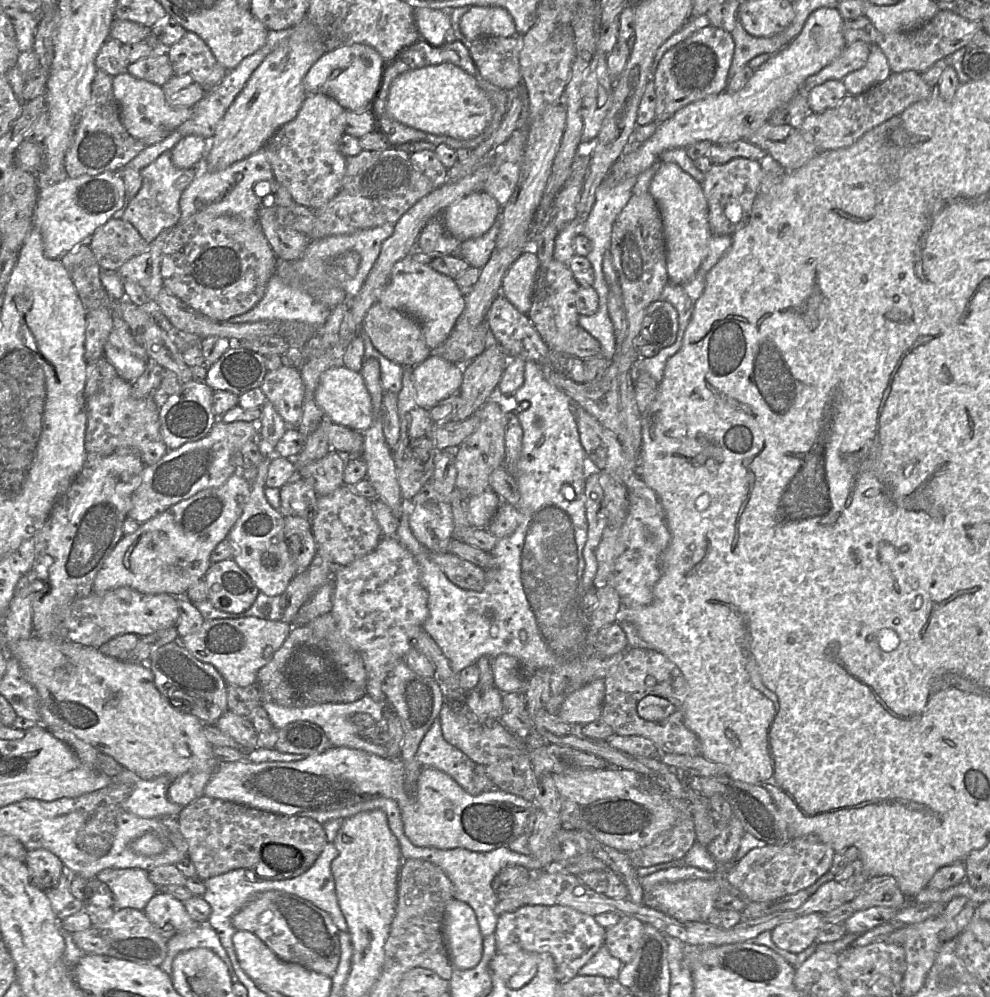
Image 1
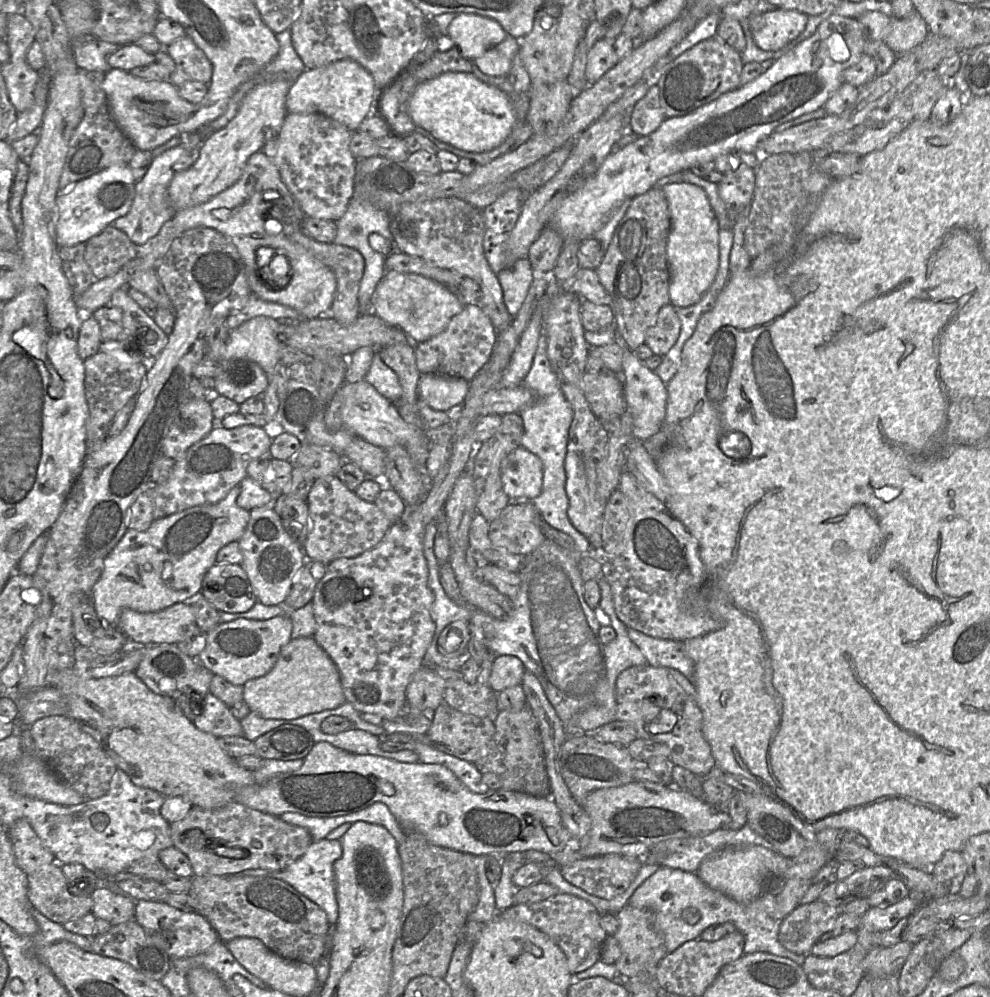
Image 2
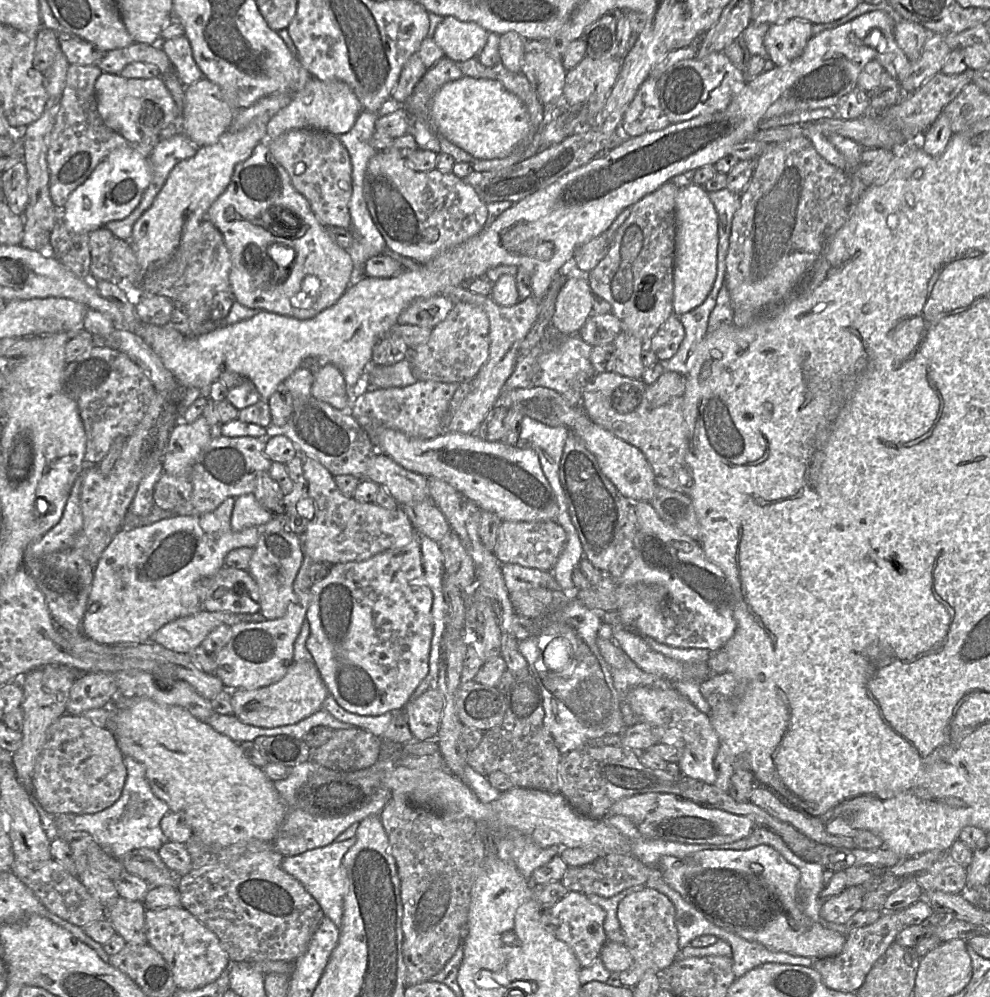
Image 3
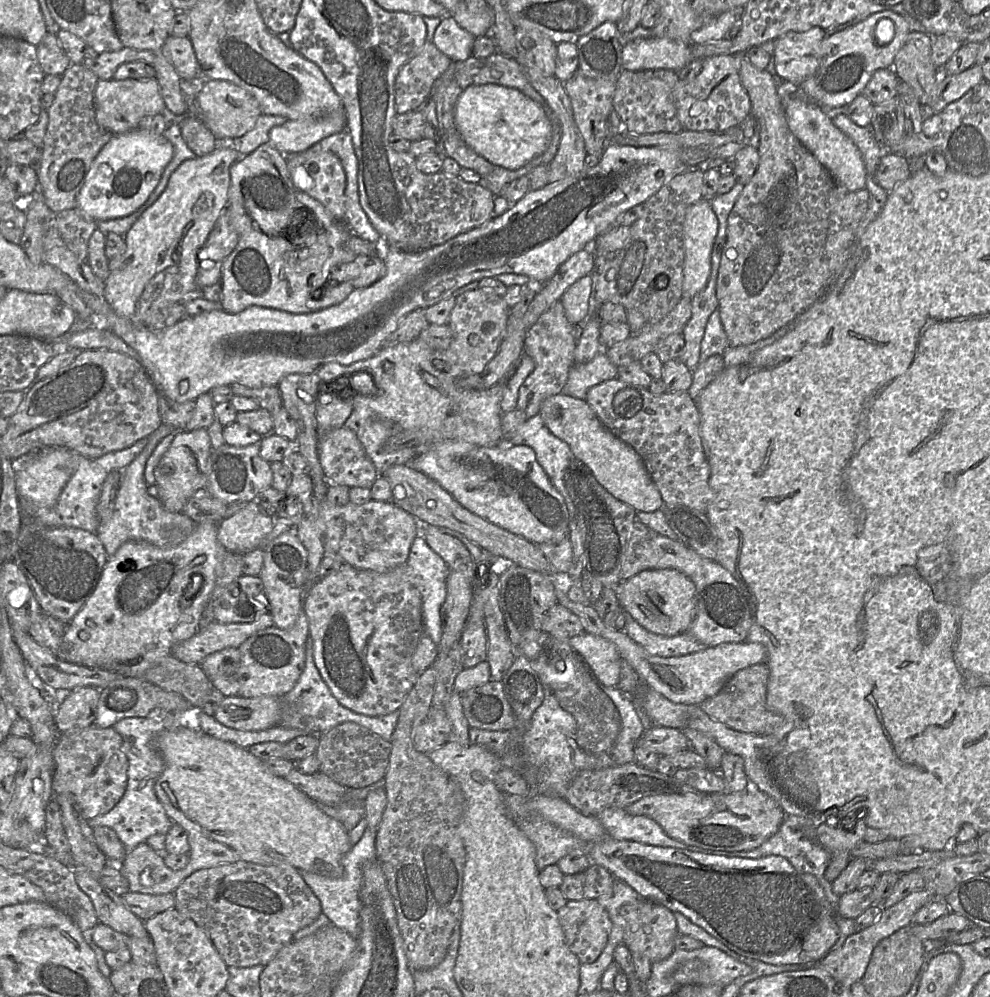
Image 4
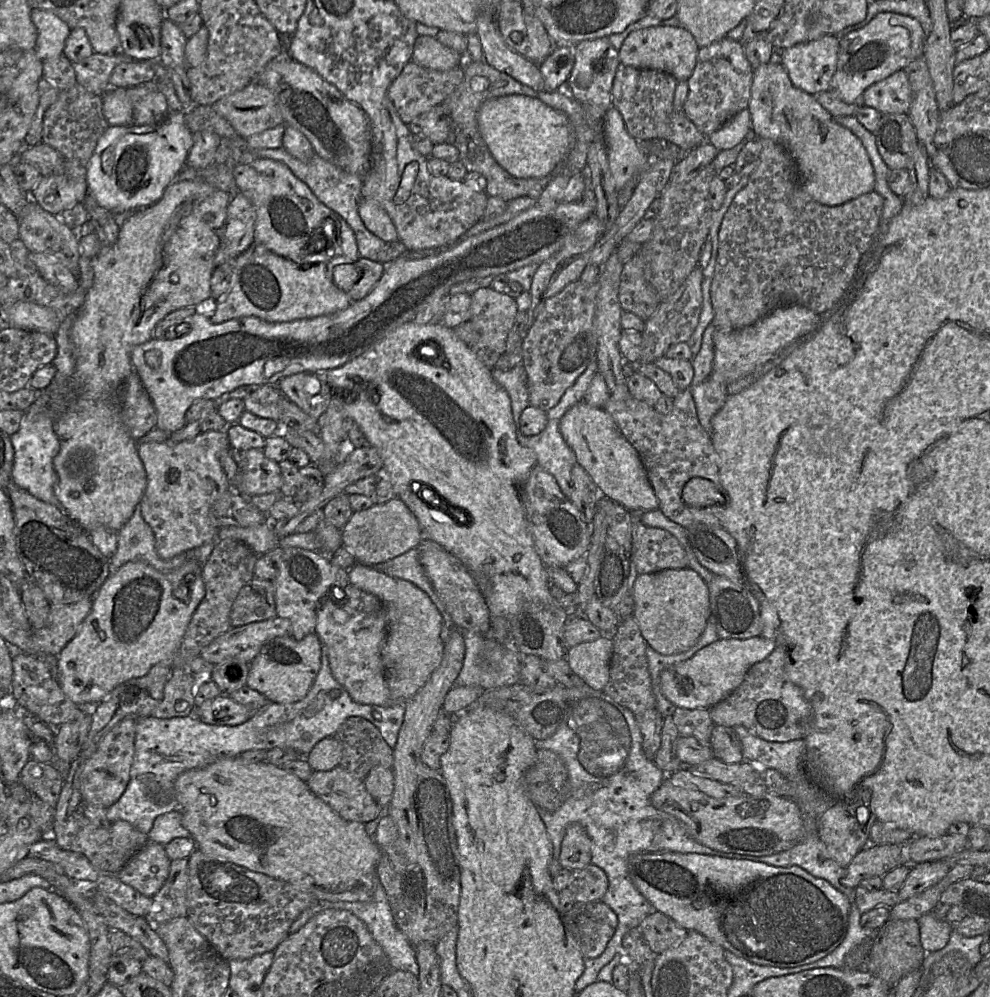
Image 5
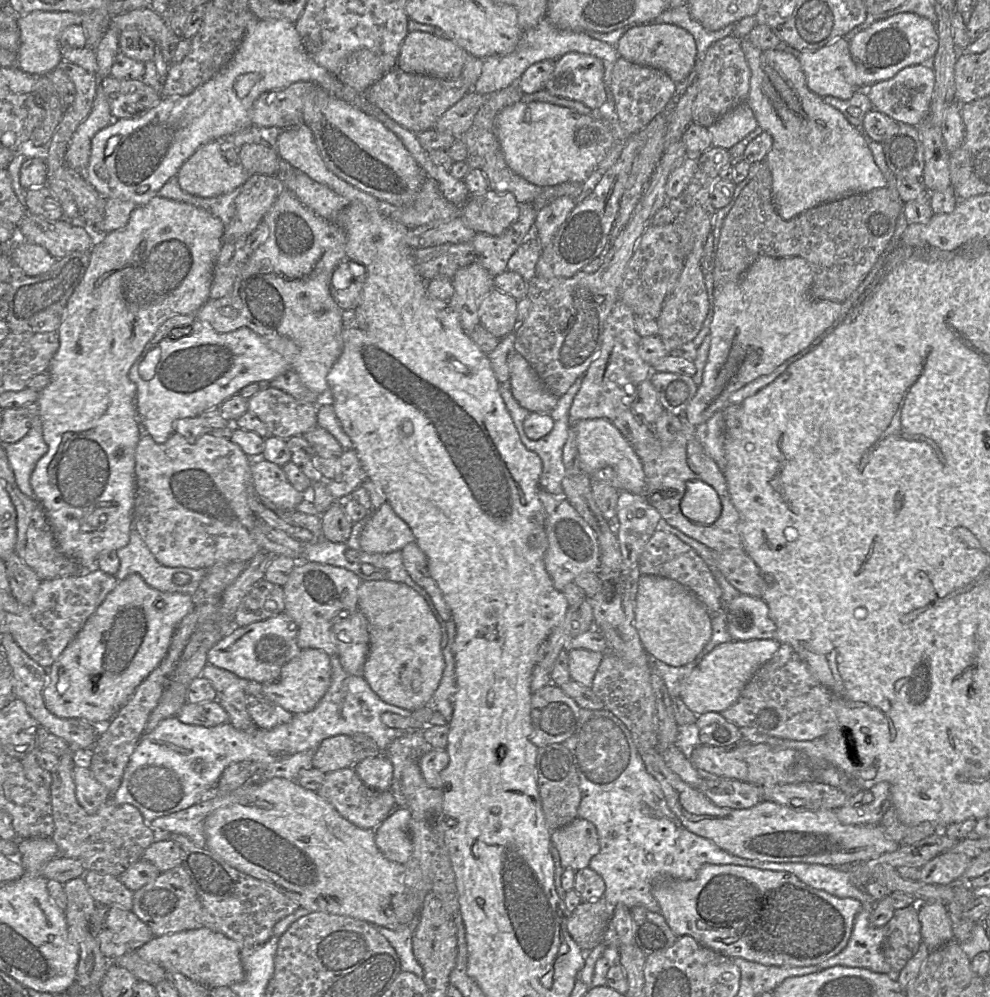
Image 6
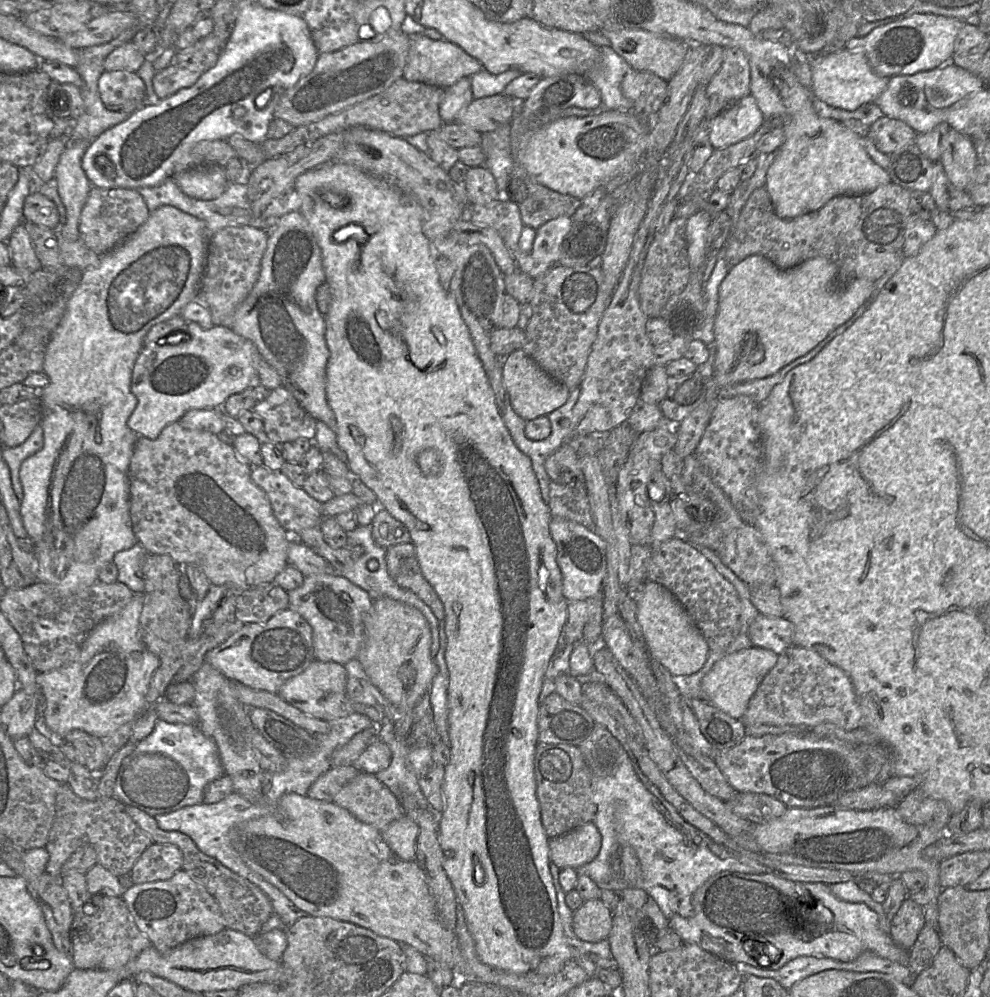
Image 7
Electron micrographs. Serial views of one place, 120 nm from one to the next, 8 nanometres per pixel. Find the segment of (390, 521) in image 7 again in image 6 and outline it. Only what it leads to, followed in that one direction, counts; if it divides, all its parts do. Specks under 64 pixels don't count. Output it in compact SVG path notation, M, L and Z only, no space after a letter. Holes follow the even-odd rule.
M385 502L368 515L360 534L360 550L370 554L388 554L401 551L404 546L415 542L410 527Z

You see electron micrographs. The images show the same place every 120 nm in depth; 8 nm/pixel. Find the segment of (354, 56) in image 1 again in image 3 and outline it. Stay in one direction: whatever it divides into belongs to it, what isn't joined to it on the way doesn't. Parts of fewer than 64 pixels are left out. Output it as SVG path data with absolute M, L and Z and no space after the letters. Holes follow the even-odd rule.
M310 77L304 87L292 96L287 106L280 109L267 124L266 141L297 129L315 129L340 136L355 124L362 106L351 88L341 81L324 82Z

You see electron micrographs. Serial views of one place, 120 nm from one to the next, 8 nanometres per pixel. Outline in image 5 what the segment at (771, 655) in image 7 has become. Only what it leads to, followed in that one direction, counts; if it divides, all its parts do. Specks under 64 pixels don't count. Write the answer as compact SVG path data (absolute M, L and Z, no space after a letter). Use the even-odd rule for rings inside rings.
M762 636L719 639L690 659L663 670L660 677L661 691L676 707L709 710L732 694L741 685L748 670L764 660L776 647L773 640Z

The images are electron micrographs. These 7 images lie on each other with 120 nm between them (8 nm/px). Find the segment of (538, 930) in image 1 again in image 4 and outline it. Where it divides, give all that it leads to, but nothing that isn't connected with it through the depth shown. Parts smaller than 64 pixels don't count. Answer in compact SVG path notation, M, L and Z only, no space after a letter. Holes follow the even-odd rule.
M596 899L569 900L557 916L568 948L581 963L595 962L612 929L607 910Z

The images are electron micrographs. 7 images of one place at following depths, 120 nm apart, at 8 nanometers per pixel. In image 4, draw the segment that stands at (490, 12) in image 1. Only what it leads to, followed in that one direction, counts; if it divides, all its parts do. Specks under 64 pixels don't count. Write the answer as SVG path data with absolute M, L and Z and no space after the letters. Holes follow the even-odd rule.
M451 16L441 18L432 43L452 61L465 61L472 55L475 36L461 28Z

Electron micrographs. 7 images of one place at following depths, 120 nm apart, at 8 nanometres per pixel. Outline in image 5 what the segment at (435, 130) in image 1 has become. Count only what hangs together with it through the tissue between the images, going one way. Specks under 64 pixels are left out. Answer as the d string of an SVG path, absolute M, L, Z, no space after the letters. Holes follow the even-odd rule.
M511 94L486 100L478 112L479 131L495 160L517 178L548 175L570 149L567 116L538 98Z

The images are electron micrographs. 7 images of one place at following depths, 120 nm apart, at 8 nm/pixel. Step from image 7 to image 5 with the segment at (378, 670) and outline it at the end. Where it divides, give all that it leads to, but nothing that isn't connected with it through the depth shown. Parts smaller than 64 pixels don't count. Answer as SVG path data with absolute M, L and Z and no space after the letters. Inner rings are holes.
M355 563L348 570L348 579L351 585L376 596L384 607L387 636L381 652L382 663L392 701L404 703L425 685L441 663L444 651L444 643L440 637L442 630L441 615L425 592L411 582L389 576L378 568Z

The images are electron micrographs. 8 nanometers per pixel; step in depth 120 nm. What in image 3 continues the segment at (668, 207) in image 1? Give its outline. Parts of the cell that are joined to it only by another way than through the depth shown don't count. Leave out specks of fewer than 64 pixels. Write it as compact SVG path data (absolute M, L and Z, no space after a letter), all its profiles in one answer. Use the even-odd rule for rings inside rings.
M694 183L683 187L677 194L676 197L676 238L675 238L675 261L674 261L674 297L673 297L673 308L674 314L680 316L688 311L693 310L697 306L701 305L707 296L709 295L717 275L717 253L718 253L718 214L709 198L708 192L703 186L696 185Z

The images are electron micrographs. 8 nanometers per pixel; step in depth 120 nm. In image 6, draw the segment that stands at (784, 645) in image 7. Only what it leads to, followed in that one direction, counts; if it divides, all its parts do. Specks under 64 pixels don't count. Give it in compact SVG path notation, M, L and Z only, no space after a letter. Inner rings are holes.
M739 594L725 604L724 614L727 629L733 641L775 639L776 637L776 626L770 618L767 604L761 598Z

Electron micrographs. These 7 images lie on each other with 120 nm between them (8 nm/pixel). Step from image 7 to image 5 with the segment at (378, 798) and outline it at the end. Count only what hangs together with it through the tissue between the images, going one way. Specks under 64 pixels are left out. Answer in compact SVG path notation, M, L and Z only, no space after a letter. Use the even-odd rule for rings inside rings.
M341 767L313 772L306 784L314 795L345 820L365 825L382 810L367 792L363 781Z

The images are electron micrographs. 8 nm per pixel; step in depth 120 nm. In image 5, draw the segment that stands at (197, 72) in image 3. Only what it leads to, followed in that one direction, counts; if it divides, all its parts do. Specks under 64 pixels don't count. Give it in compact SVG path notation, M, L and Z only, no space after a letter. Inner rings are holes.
M167 18L161 24L159 62L166 68L187 68L185 61L185 45L187 38L182 34L178 25Z

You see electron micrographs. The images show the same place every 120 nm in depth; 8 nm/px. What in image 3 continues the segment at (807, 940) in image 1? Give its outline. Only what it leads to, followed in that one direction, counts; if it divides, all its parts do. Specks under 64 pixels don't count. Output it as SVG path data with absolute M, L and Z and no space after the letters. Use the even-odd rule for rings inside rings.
M861 885L847 887L839 895L823 901L820 916L829 922L845 924L862 908L865 894Z

